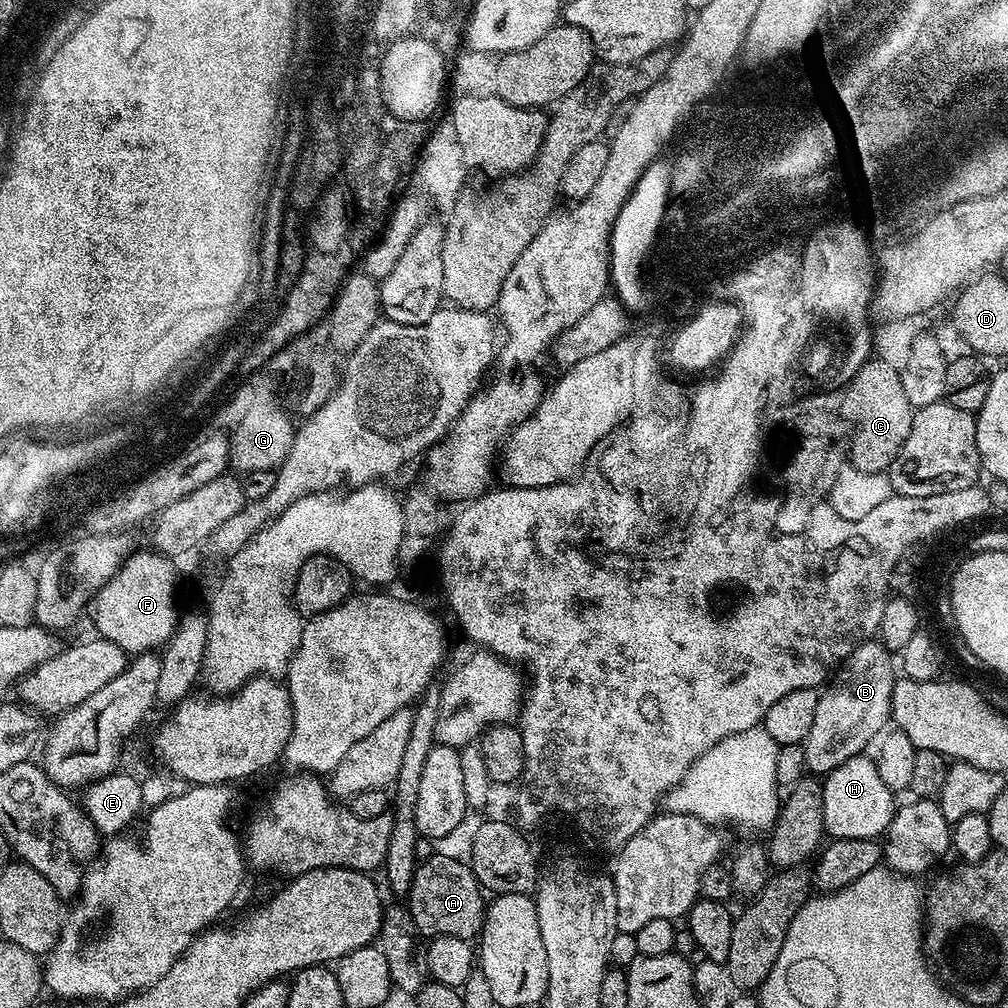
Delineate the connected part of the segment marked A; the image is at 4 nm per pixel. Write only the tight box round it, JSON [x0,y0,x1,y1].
[406,854,486,942]

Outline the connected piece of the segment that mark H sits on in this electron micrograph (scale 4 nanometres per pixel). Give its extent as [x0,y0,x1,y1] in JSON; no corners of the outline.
[823,754,898,840]

